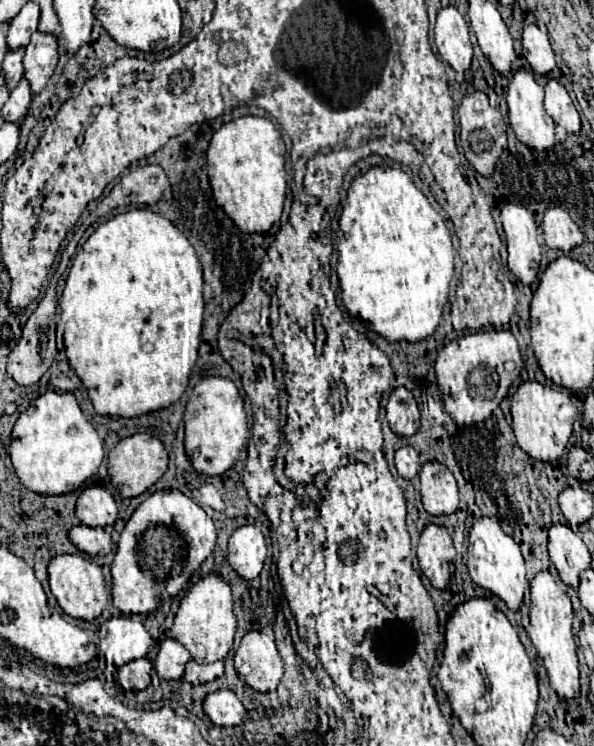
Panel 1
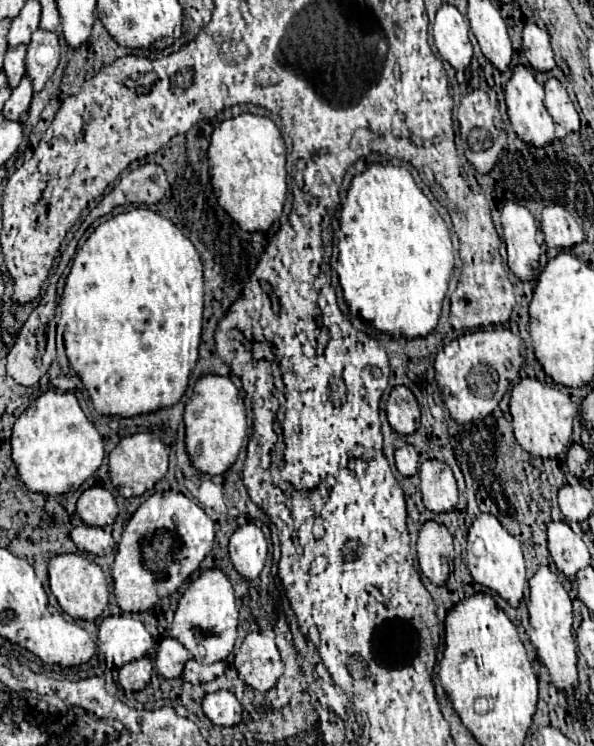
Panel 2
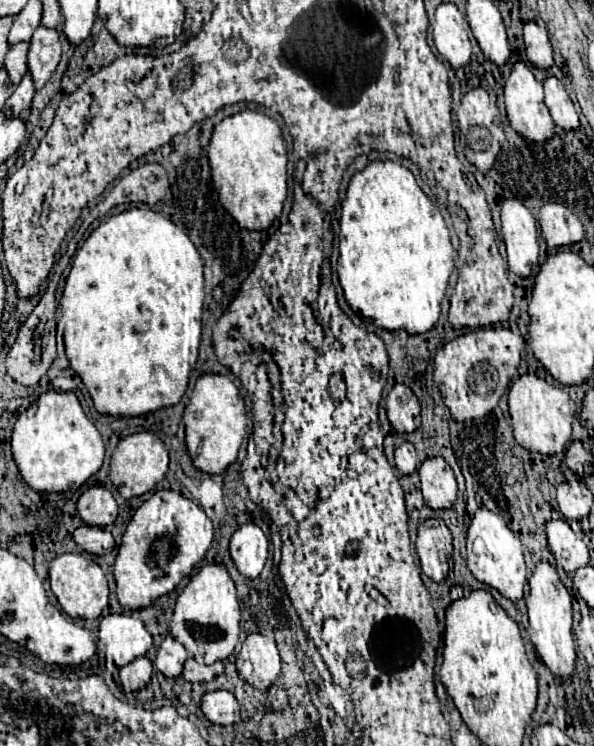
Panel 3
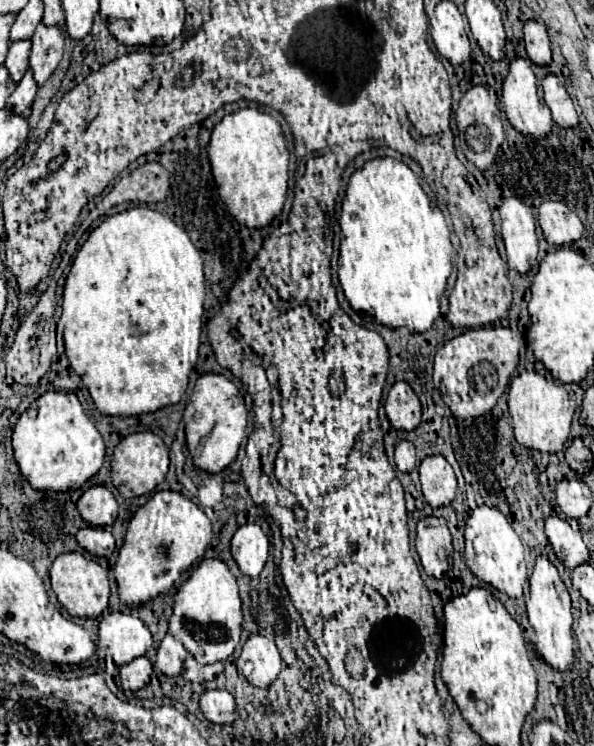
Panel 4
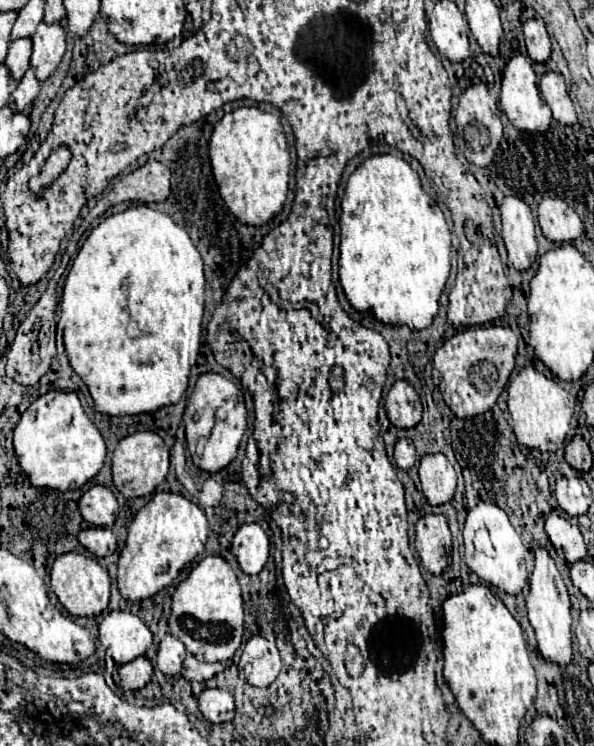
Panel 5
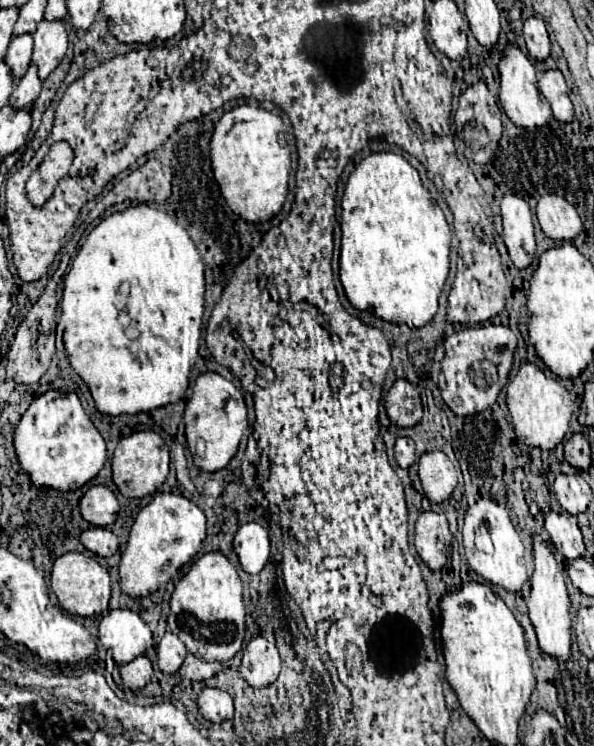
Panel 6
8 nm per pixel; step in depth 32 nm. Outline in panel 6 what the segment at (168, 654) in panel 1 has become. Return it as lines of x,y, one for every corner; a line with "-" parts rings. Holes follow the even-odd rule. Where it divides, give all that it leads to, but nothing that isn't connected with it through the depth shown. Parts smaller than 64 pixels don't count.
166,632
164,638
160,640
158,644
158,666
162,672
168,672
168,674
174,674
178,672
178,668
182,666
184,662
184,656
186,656
186,646
180,642
180,638
172,632

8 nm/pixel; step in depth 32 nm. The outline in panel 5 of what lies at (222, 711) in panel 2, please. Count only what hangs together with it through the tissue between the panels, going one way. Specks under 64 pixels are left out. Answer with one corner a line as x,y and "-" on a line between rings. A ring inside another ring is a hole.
206,688
198,696
200,712
210,722
230,722
234,718
234,698
220,688

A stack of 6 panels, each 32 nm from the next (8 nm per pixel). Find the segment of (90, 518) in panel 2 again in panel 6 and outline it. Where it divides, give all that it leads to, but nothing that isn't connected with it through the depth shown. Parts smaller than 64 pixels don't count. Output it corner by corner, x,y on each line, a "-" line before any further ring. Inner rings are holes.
92,486
80,500
80,512
94,526
112,526
118,516
118,500
106,486

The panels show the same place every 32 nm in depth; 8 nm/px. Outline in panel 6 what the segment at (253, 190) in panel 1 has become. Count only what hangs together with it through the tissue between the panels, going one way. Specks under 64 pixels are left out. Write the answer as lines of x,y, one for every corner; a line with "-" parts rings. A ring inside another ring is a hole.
250,104
228,110
216,124
210,140
214,178
228,206
246,222
266,222
282,210
288,194
290,148
280,140
280,116

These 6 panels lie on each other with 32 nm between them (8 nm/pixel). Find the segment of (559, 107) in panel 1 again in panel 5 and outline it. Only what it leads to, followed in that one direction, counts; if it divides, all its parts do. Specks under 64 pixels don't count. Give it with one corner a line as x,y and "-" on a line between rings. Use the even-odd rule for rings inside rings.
546,72
540,80
540,92
548,106
552,108
554,120
560,124
574,124
576,122
576,112
574,104
568,96
564,78
560,72

